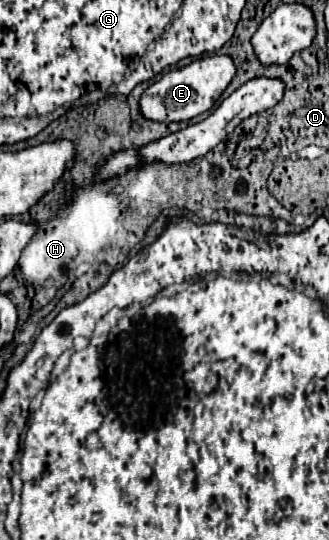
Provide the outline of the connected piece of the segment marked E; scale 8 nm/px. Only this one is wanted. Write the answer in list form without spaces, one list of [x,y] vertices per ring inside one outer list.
[[[206,56],[190,62],[184,68],[170,70],[150,88],[144,90],[140,98],[140,114],[146,120],[166,122],[166,124],[190,120],[202,112],[208,112],[218,102],[218,98],[234,78],[234,74],[236,74],[234,62],[228,56]]]

